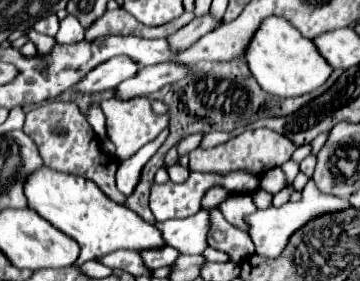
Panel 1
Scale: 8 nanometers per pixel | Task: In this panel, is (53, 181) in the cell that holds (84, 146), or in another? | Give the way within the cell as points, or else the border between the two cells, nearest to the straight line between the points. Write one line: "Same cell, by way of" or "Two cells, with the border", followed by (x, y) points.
Two cells, with the border (44, 165), (54, 169), (56, 172), (87, 178), (95, 182), (106, 196), (114, 199), (114, 202), (125, 203)

